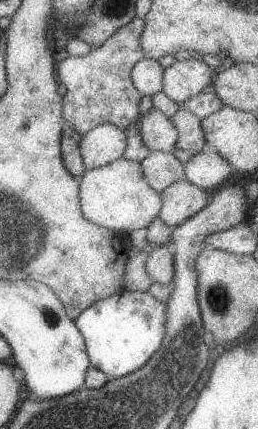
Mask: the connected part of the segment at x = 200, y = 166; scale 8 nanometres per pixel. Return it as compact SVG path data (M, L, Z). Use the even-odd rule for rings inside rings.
M197 152L184 163L185 180L204 189L215 189L231 177L234 169L217 152Z

